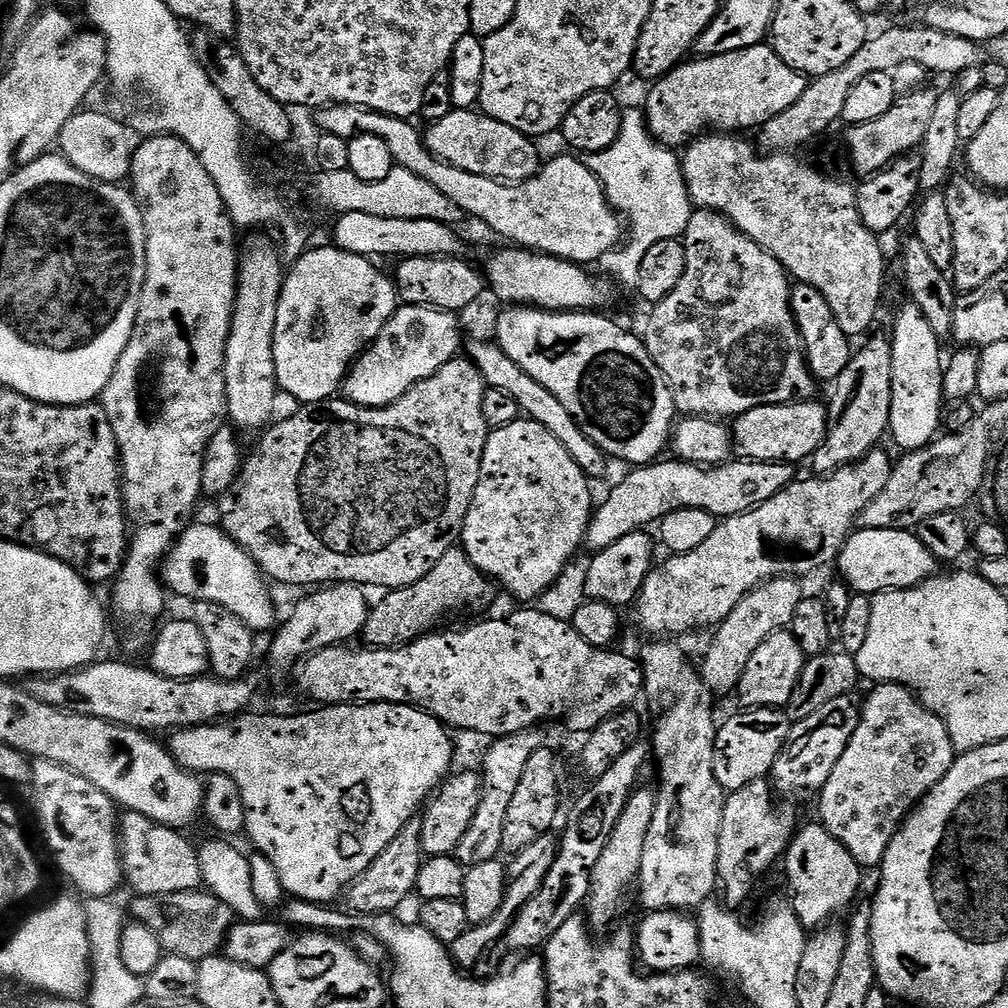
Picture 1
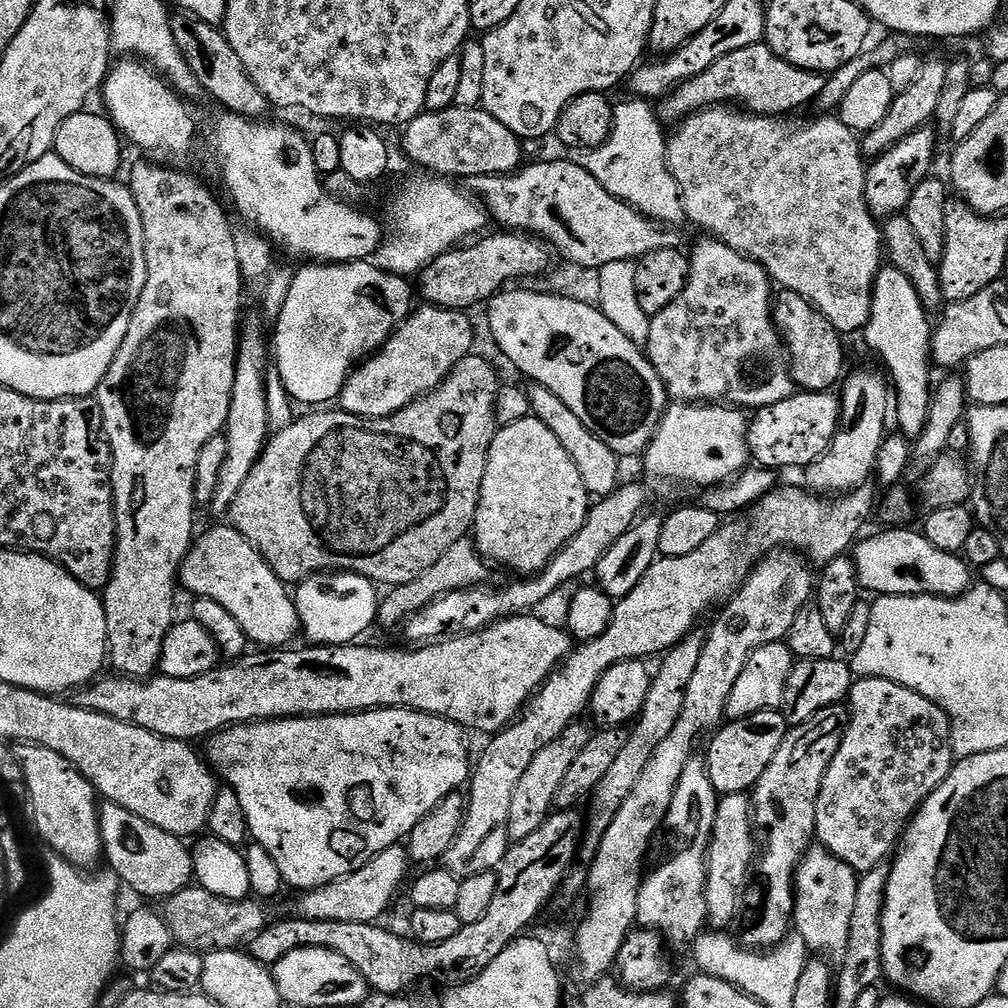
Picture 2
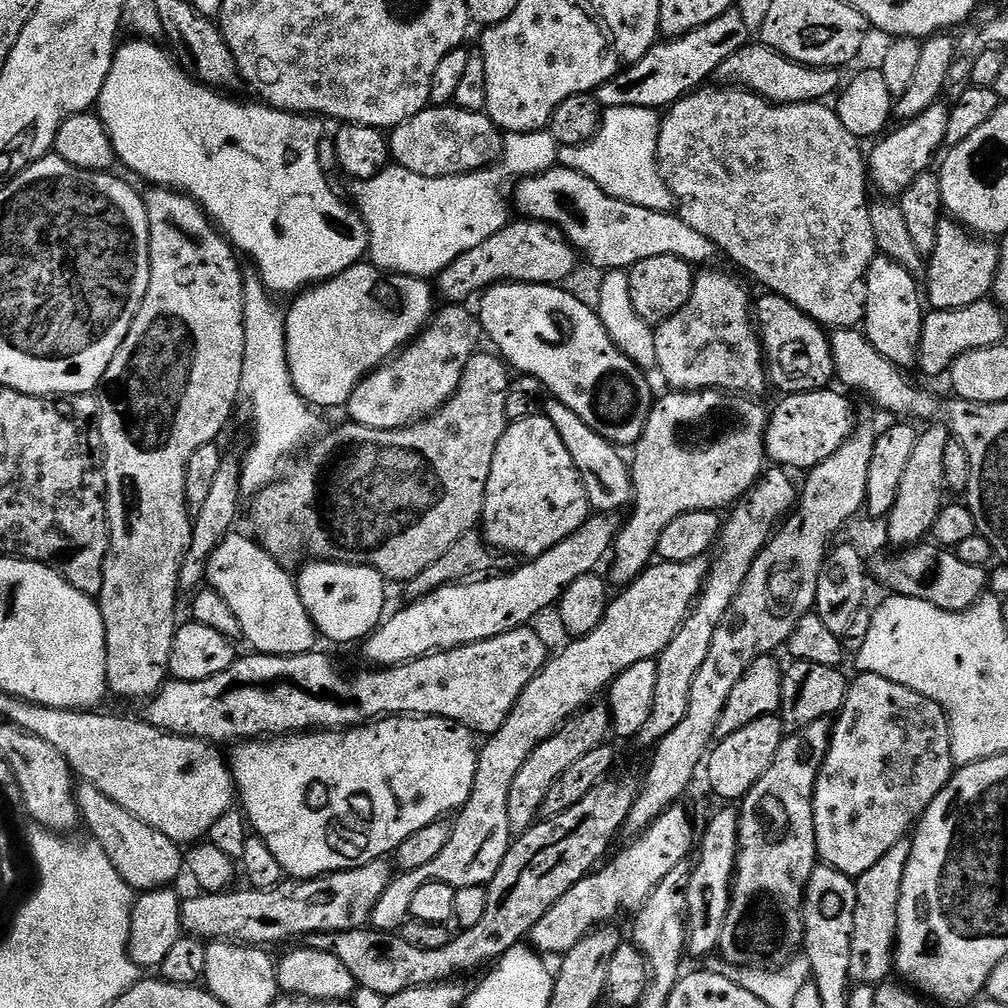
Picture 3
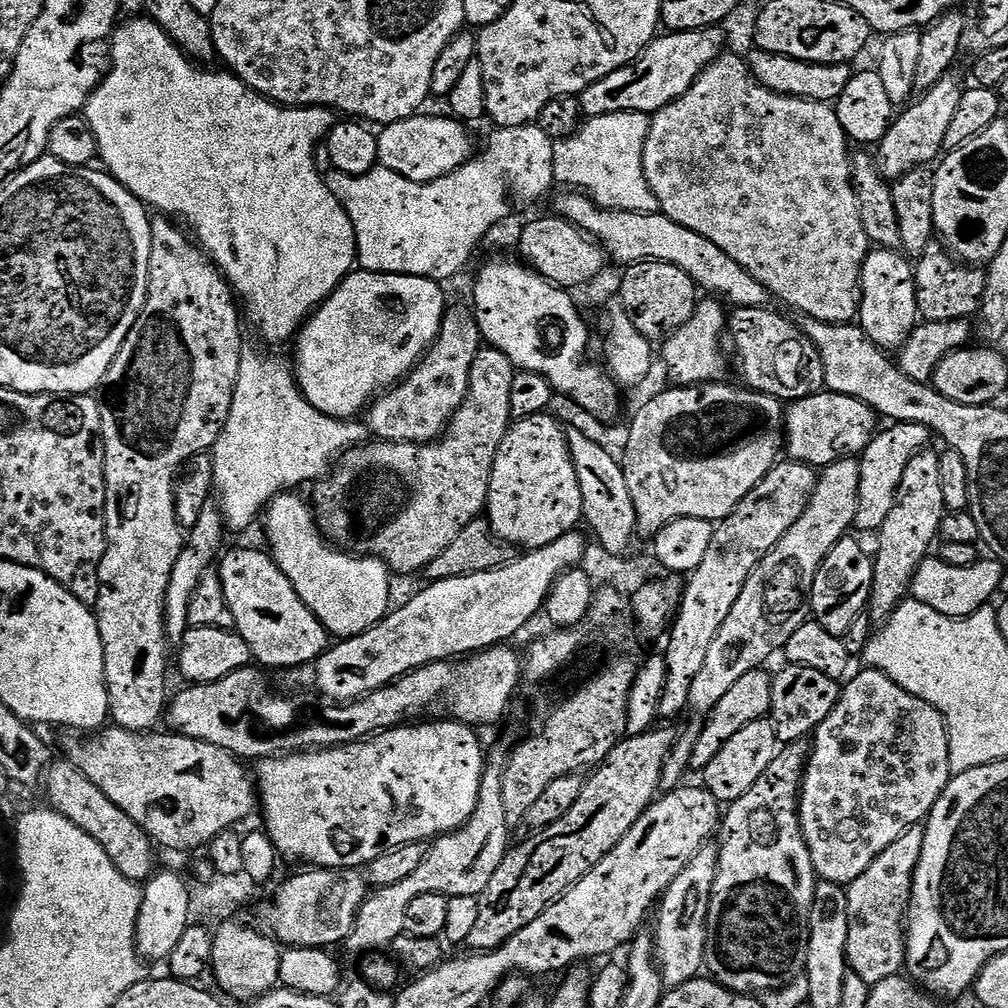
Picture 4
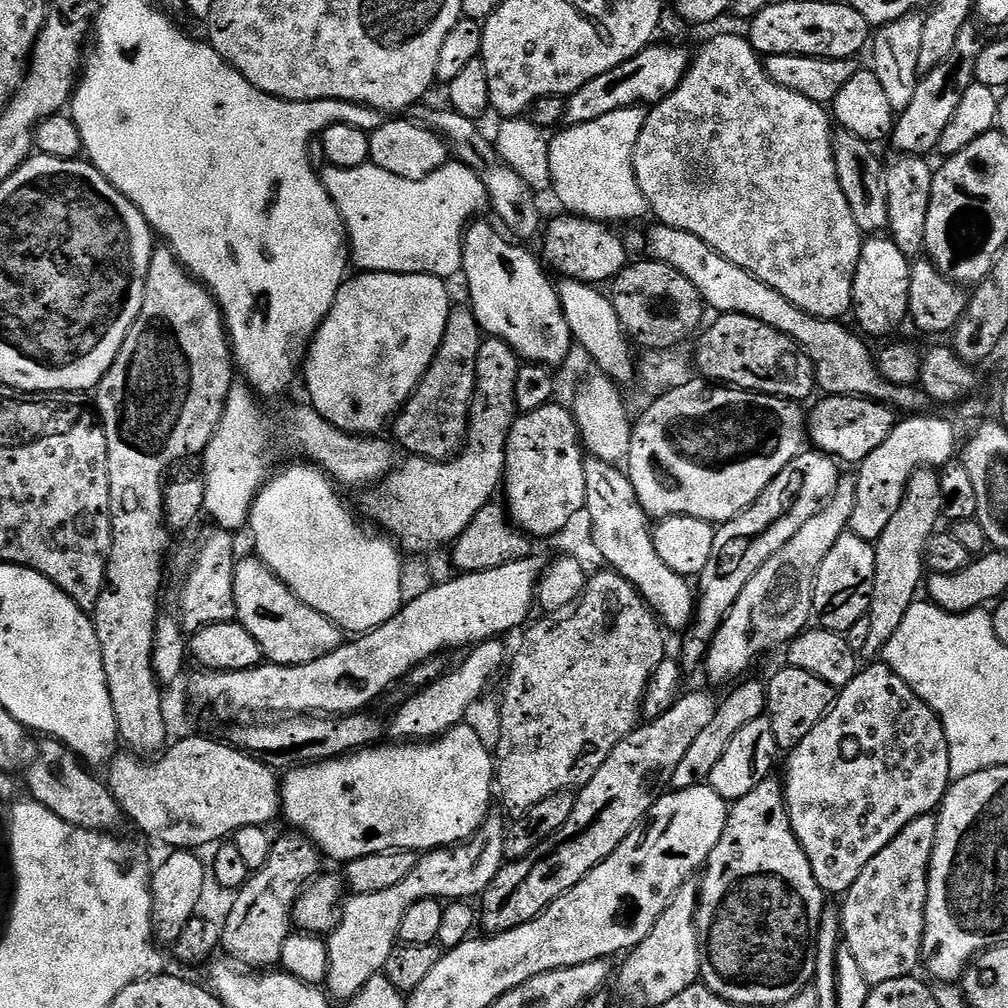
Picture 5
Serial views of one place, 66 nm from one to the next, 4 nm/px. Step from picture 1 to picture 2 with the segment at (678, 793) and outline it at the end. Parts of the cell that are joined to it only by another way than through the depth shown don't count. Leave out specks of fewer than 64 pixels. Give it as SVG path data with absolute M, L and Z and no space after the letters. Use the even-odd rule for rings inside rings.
M699 758L689 760L686 770L682 770L682 778L678 778L674 802L670 802L666 821L667 831L672 831L673 856L661 868L653 872L651 869L645 875L636 903L636 924L641 929L663 934L669 945L687 945L695 941L705 927L708 916L708 904L704 897L708 881L708 843L712 841L719 805L707 763Z

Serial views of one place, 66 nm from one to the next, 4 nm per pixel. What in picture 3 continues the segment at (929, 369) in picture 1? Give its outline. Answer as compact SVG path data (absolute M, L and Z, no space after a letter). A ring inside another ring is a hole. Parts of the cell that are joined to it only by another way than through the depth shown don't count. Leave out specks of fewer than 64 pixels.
M877 255L868 267L866 278L866 310L862 331L868 341L890 362L894 362L901 370L908 370L916 364L916 355L920 349L920 335L926 315L922 303L921 285L898 262Z

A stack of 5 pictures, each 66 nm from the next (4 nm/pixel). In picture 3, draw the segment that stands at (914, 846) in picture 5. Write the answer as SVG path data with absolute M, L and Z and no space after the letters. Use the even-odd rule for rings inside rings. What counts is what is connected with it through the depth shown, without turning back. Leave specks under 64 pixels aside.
M905 838L890 846L866 874L855 877L856 905L854 906L854 930L850 934L850 974L853 985L879 985L894 972L896 955L896 922L898 902L902 894L902 878L906 874L906 862L910 862L911 839Z

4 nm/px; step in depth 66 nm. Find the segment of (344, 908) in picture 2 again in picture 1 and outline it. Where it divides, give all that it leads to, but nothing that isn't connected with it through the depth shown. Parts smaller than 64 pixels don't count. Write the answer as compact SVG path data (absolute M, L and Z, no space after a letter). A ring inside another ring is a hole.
M413 818L410 822L406 822L406 826L396 835L394 842L390 842L390 846L386 846L386 850L382 850L382 854L378 854L378 858L374 858L372 865L353 884L348 885L346 908L349 913L361 916L377 916L382 912L395 913L396 907L408 895L411 897L415 893L420 867L423 866L426 859L422 850L421 838L422 822L420 818Z

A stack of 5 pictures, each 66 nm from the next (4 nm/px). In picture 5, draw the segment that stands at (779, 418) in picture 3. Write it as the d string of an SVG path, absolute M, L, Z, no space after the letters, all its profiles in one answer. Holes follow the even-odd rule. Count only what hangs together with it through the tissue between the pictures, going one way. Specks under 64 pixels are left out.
M825 395L813 406L812 412L806 416L806 436L811 447L818 452L824 452L827 456L843 462L845 465L858 466L871 452L878 450L886 438L890 438L890 430L894 430L898 419L897 413L889 405L874 400L866 400L863 396L829 396Z

